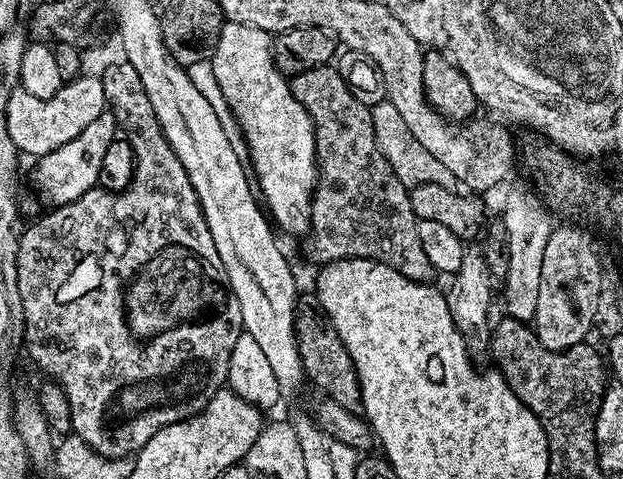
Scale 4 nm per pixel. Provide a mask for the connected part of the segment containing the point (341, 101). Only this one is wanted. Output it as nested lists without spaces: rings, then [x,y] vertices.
[[[332,64],[315,66],[297,73],[291,77],[291,84],[295,99],[299,99],[307,115],[311,115],[317,144],[317,187],[313,190],[313,206],[309,212],[307,234],[310,255],[317,263],[328,263],[348,257],[366,257],[391,266],[412,281],[432,282],[435,270],[423,251],[423,243],[419,243],[417,222],[443,223],[443,227],[455,231],[457,237],[473,239],[469,237],[475,236],[479,231],[481,233],[487,221],[485,209],[481,206],[482,198],[466,195],[457,189],[447,190],[437,183],[423,183],[410,189],[406,188],[396,178],[387,159],[383,157],[383,152],[379,151],[376,145],[370,106],[359,103],[359,99],[351,95],[351,87],[347,87],[343,75]]]

